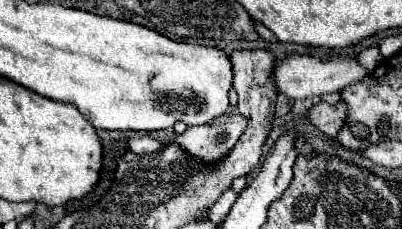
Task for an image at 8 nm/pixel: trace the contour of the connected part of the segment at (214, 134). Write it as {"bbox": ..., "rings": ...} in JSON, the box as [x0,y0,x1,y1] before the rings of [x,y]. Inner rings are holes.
{"bbox":[173,115,247,163],"rings":[[[221,115],[201,127],[187,127],[183,135],[173,137],[175,143],[185,147],[193,157],[207,159],[207,163],[219,161],[243,135],[247,119],[243,115]]]}

